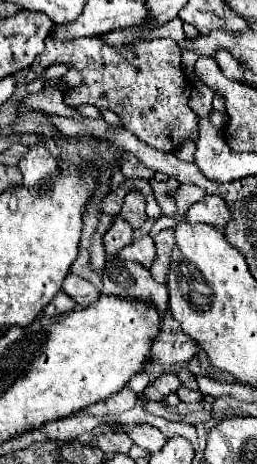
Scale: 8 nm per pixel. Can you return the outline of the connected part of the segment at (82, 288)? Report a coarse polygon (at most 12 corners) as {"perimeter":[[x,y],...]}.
{"perimeter":[[69,275],[63,291],[83,307],[101,295],[91,281]]}

